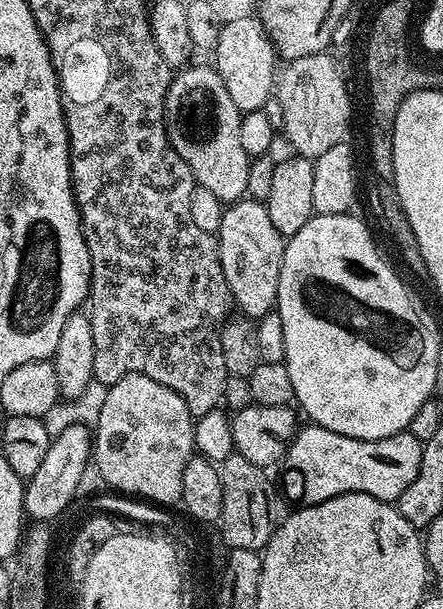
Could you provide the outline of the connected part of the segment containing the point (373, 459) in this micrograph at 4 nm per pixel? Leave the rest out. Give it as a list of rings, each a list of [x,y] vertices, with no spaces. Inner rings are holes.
[[[306,423],[295,432],[282,456],[282,489],[287,499],[295,501],[293,504],[298,507],[324,503],[345,493],[363,493],[394,503],[408,491],[408,483],[416,479],[423,448],[424,442],[408,431],[375,441],[361,441]]]

